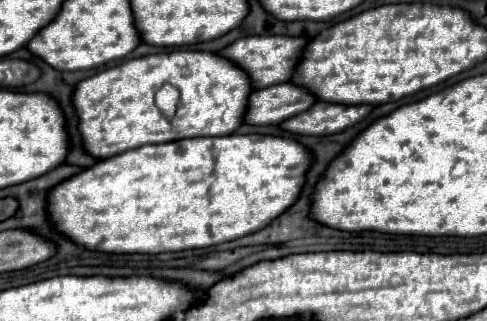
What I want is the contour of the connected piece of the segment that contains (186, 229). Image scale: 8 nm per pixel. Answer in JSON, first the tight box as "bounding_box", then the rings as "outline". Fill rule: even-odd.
{"bounding_box":[49,135,313,253],"outline":[[[225,135],[225,137],[193,137],[193,139],[181,139],[161,145],[143,145],[137,149],[131,149],[127,153],[119,153],[117,157],[101,159],[93,167],[81,171],[79,175],[73,175],[71,179],[63,181],[49,193],[49,217],[55,223],[55,227],[71,237],[75,243],[81,243],[89,249],[105,251],[105,253],[165,253],[165,251],[185,251],[185,249],[201,249],[219,245],[225,241],[233,241],[237,237],[255,233],[269,225],[273,219],[283,215],[297,199],[305,185],[305,175],[313,163],[311,149],[303,147],[299,141],[289,137],[275,137],[275,135]]]}

